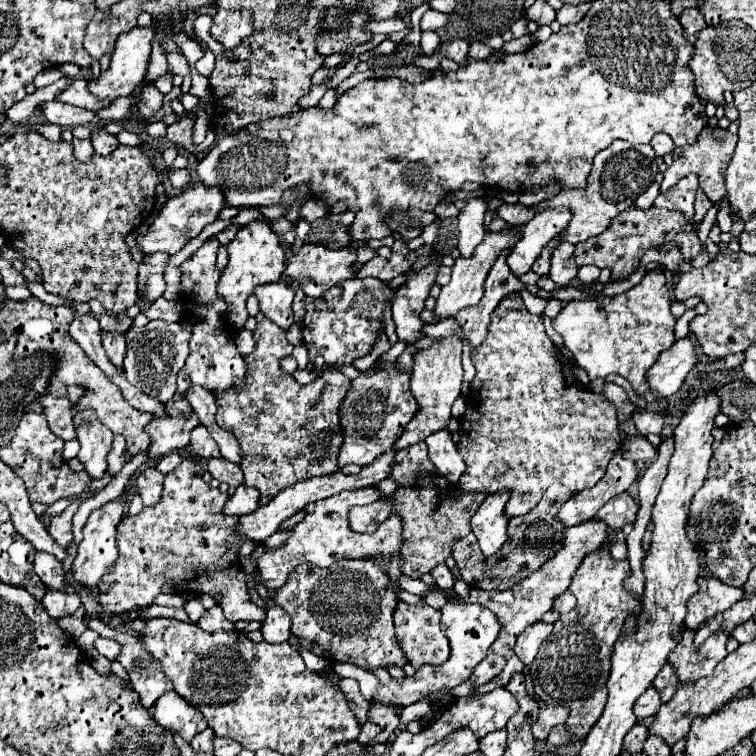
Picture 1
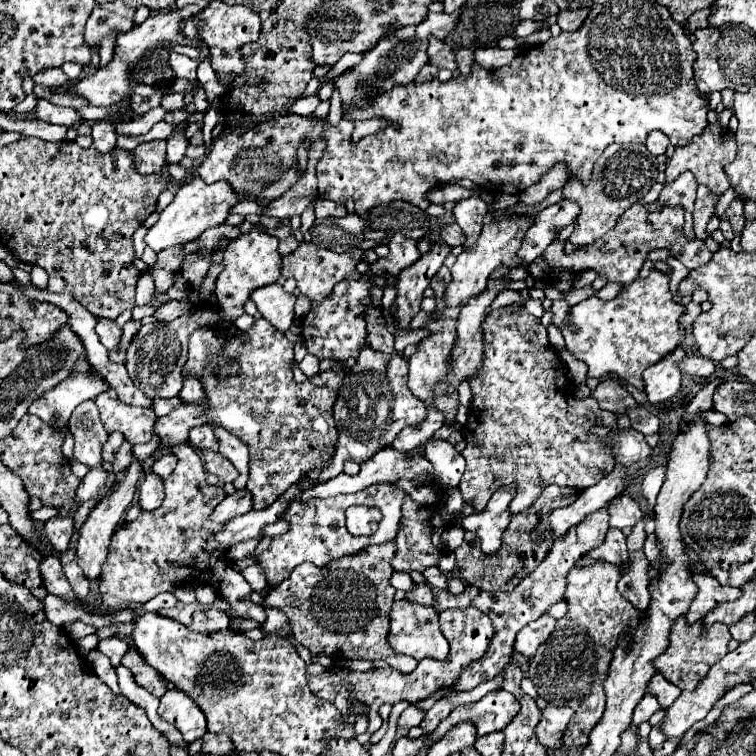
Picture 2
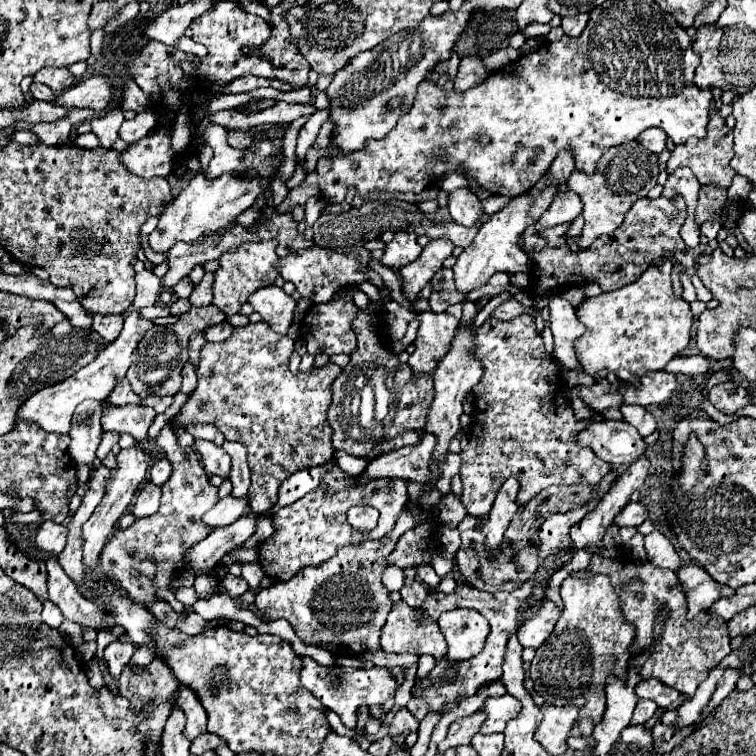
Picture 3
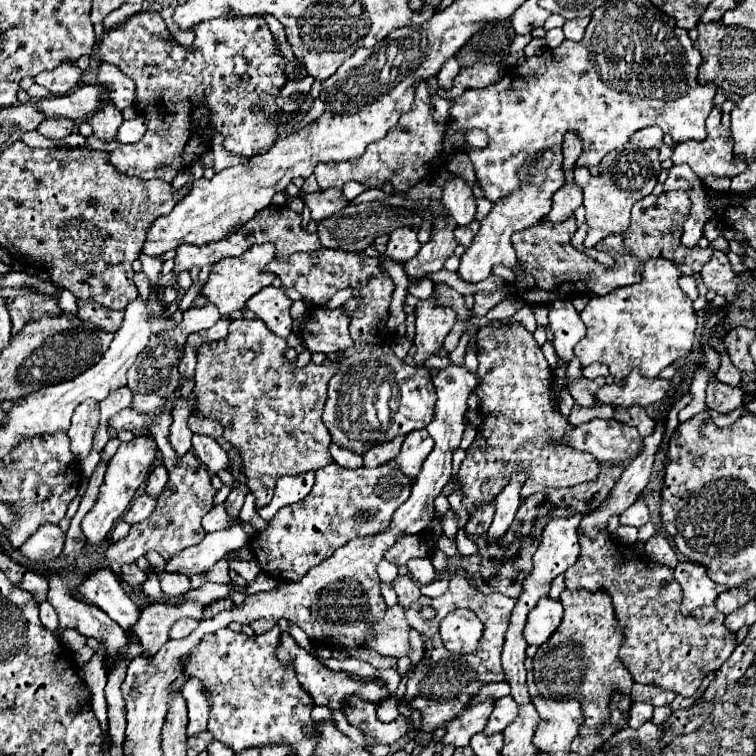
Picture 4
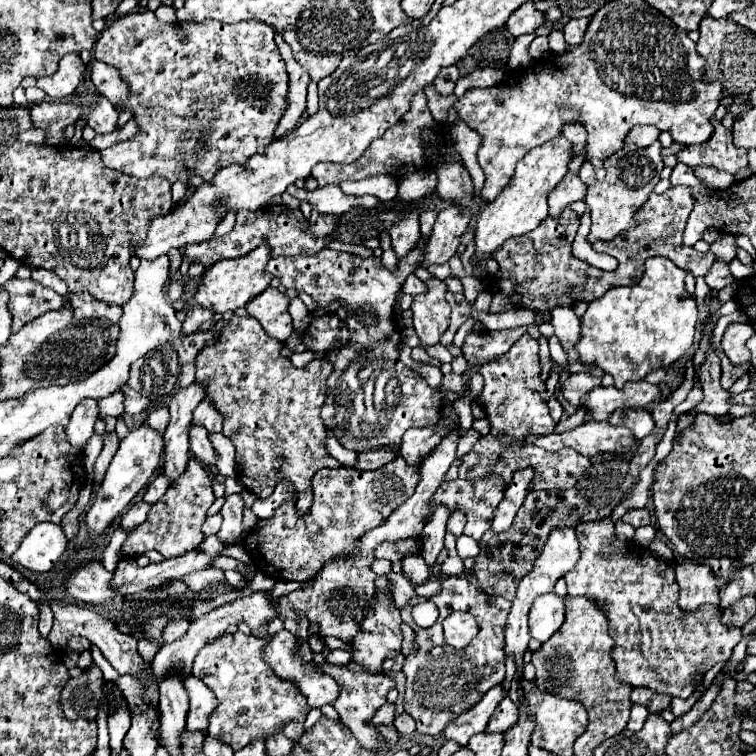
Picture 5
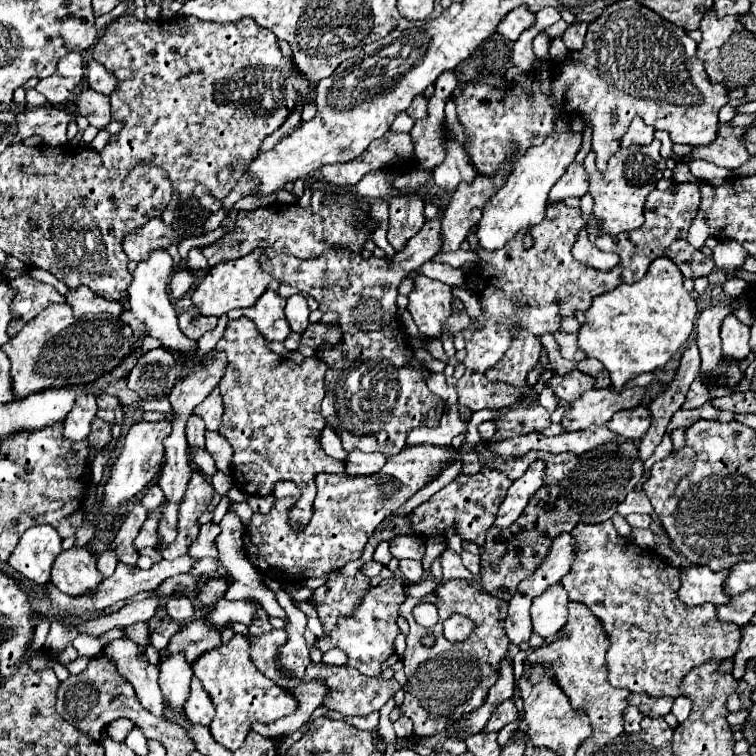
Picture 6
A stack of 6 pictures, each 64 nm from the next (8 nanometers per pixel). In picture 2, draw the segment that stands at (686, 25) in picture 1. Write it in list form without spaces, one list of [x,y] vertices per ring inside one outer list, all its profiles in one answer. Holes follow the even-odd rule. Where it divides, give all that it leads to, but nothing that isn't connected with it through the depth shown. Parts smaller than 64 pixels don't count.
[[[710,8],[694,12],[694,14],[688,18],[688,30],[690,30],[690,32],[696,32],[698,28],[708,26],[708,16],[710,16],[710,14],[712,14],[712,10],[710,10]]]

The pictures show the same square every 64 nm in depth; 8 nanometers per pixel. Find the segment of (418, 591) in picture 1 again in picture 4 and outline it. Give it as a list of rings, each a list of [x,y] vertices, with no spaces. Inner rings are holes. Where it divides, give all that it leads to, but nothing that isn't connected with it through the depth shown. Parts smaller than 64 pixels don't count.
[[[380,560],[378,566],[376,566],[376,572],[378,572],[380,580],[382,580],[382,582],[388,582],[388,584],[392,584],[394,578],[398,576],[398,568],[392,566],[388,560]]]

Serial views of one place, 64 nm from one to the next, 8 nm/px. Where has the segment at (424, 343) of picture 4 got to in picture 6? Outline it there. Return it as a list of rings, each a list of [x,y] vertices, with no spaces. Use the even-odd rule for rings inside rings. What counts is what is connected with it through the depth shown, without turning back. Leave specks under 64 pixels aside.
[[[426,276],[414,278],[414,290],[408,294],[408,310],[422,334],[440,336],[440,324],[452,310],[452,288]]]

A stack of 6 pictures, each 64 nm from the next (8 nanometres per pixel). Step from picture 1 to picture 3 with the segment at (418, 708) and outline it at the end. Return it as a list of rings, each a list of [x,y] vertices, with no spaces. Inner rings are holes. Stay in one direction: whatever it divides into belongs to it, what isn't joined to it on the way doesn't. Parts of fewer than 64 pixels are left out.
[[[406,709],[400,710],[400,713],[396,713],[392,720],[380,720],[380,726],[386,726],[388,730],[388,736],[400,736],[404,732],[414,732],[418,730],[418,722],[415,717]]]

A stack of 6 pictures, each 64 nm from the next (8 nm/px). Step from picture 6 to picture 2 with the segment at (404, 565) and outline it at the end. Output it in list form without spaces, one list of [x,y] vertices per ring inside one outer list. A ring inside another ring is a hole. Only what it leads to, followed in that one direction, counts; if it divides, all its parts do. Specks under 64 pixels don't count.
[[[436,566],[426,568],[422,574],[424,574],[424,578],[426,578],[426,584],[428,584],[428,586],[432,586],[434,590],[444,590],[444,588],[446,588],[448,576],[446,576],[446,574],[442,574]]]

